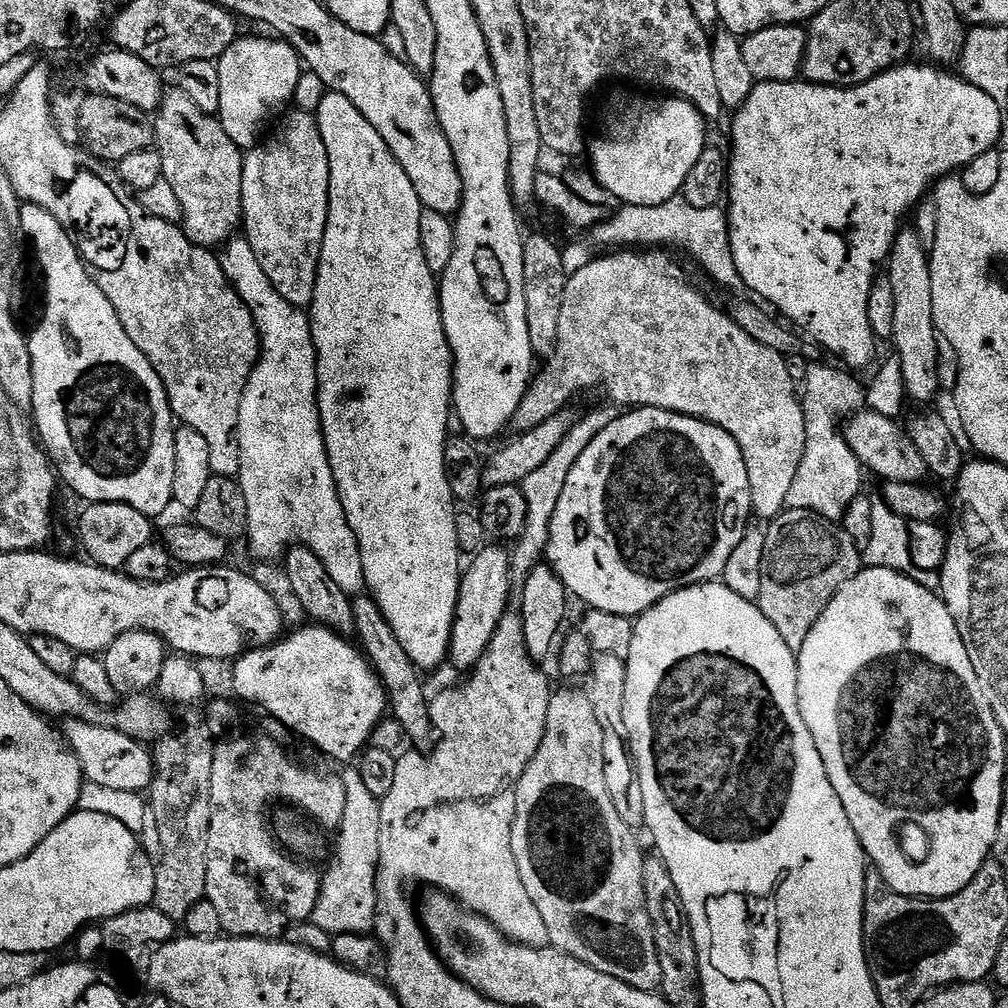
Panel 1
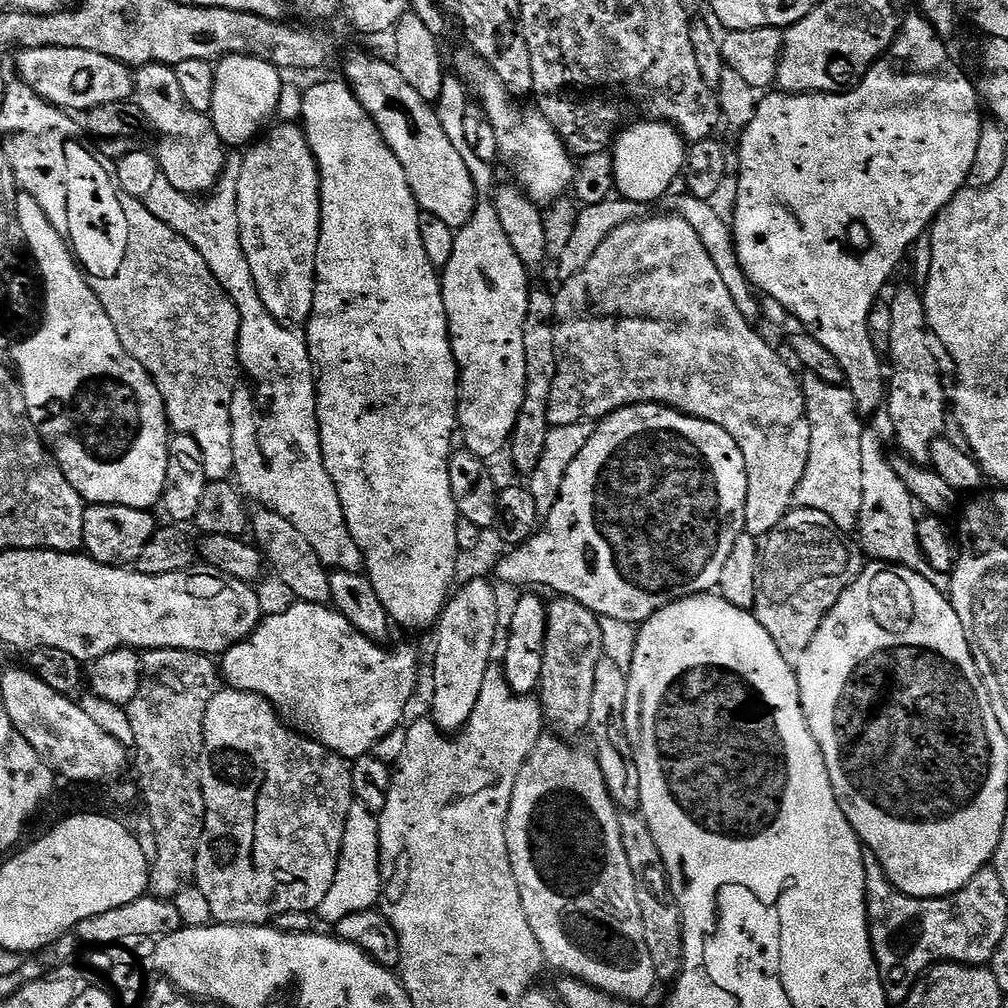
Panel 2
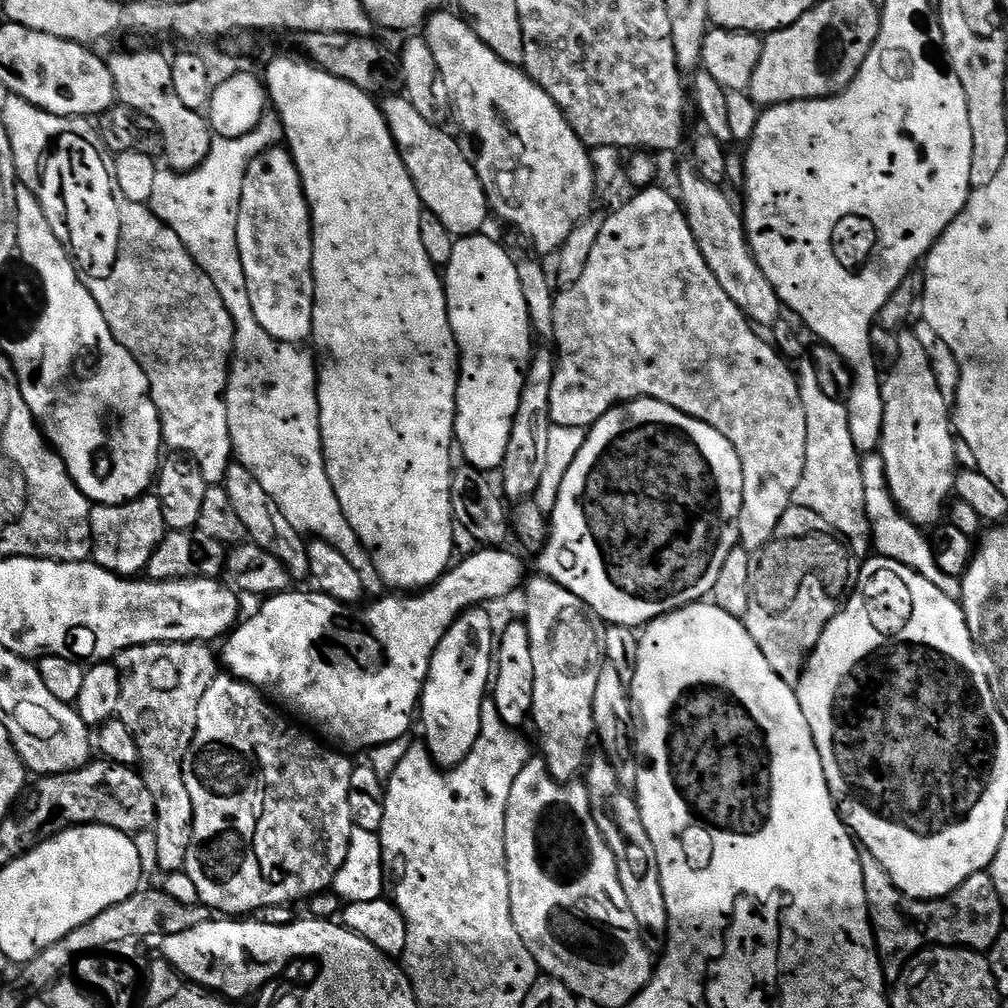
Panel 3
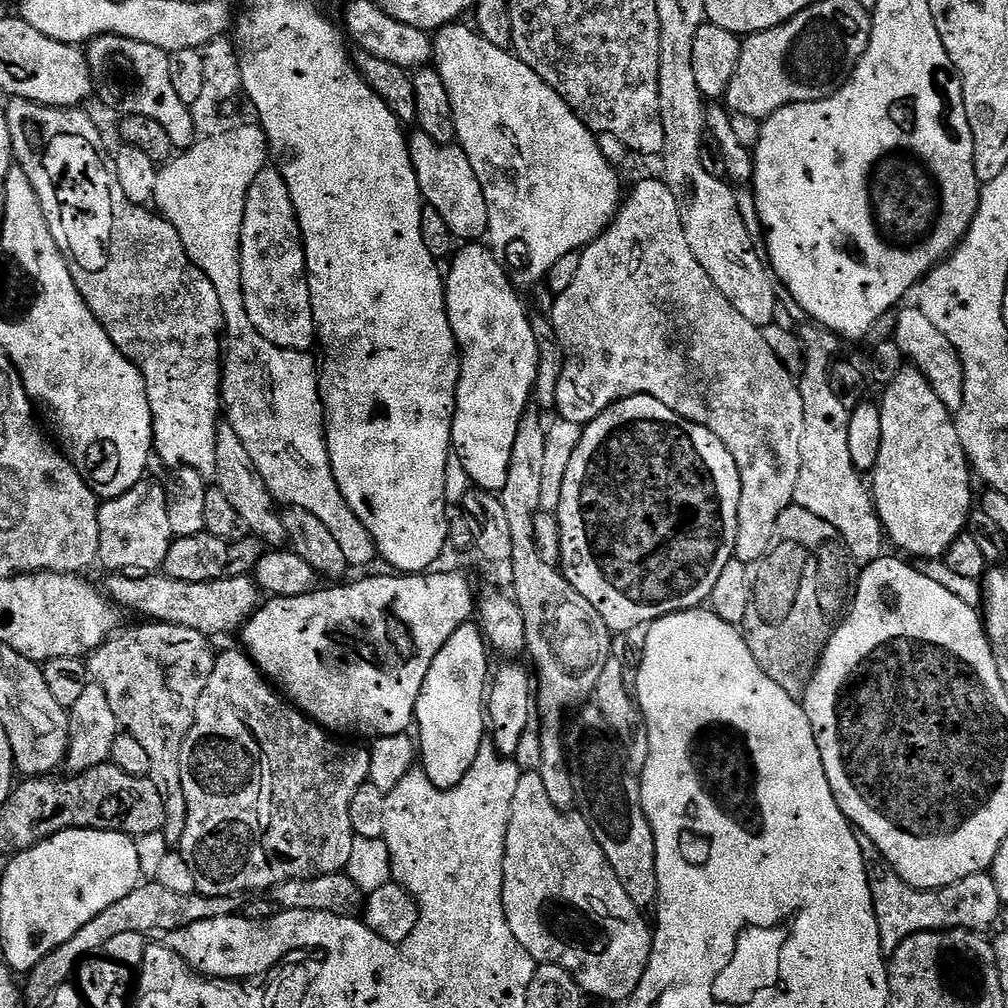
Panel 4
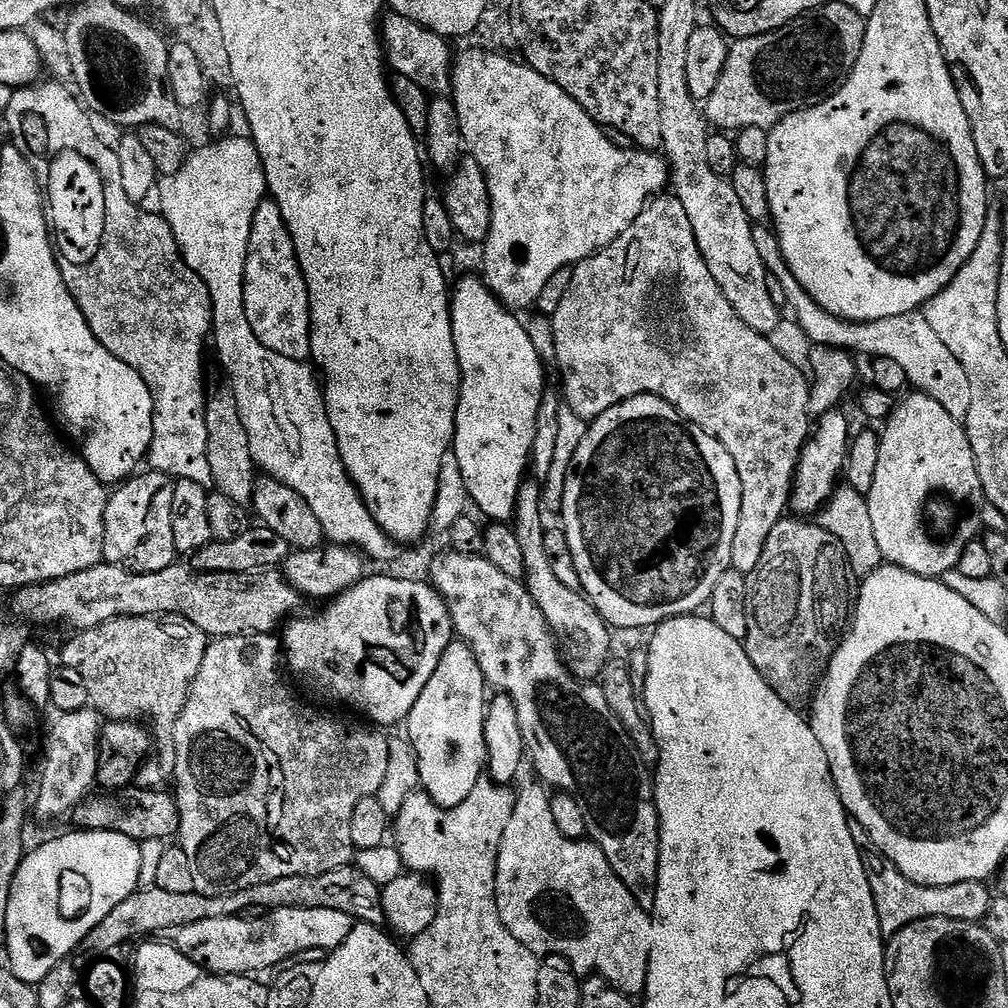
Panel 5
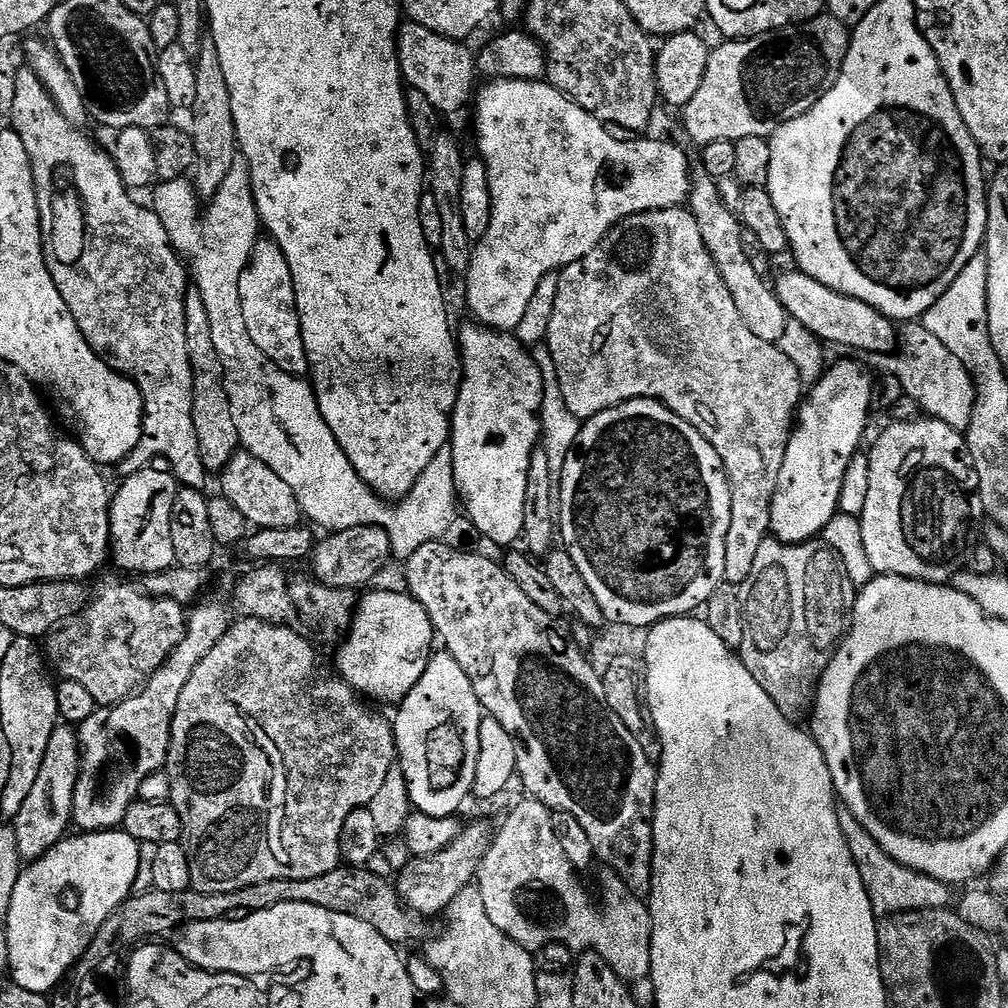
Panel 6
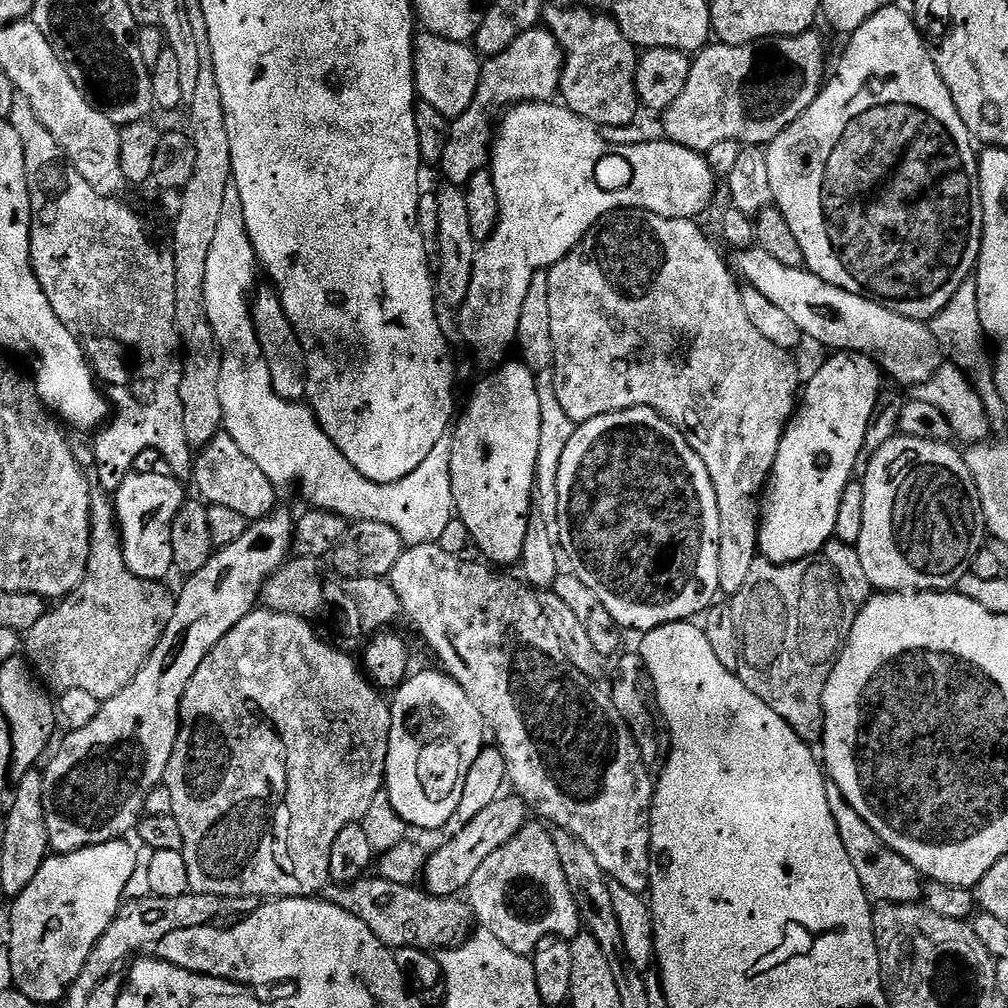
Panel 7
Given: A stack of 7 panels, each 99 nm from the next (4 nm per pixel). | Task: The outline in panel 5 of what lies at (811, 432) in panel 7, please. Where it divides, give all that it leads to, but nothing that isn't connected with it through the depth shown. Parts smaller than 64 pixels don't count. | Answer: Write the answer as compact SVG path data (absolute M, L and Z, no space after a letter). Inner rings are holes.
M840 410L825 412L815 421L814 431L809 435L804 449L800 452L800 460L796 463L796 473L790 491L790 508L800 518L808 518L819 513L829 497L838 486L846 467L850 435L848 436L848 420Z

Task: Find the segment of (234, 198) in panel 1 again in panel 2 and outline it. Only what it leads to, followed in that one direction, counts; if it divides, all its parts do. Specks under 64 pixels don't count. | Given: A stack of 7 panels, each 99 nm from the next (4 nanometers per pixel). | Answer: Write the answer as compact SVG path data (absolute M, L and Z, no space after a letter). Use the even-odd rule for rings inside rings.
M147 64L134 76L134 103L142 110L153 129L160 131L160 171L174 190L182 190L197 198L211 193L220 183L226 163L226 146L218 138L211 119L194 110L182 98L176 69L171 64Z

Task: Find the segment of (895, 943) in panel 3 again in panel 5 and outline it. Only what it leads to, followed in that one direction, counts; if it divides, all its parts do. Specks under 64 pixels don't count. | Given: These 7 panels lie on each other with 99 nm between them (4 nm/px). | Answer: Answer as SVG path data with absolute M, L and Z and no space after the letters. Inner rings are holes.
M875 850L865 851L863 858L866 878L870 882L870 894L878 910L880 931L885 934L897 932L907 924L926 918L954 918L975 924L983 921L984 913L994 899L993 893L988 893L989 885L982 880L958 882L954 886L926 886L906 878Z

